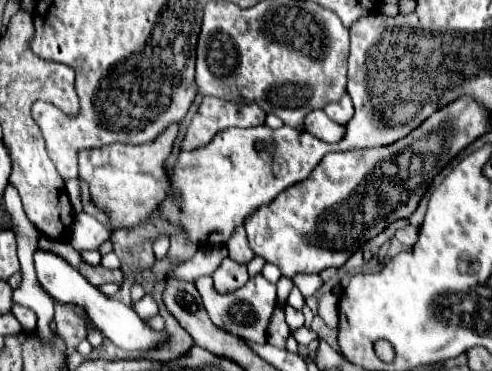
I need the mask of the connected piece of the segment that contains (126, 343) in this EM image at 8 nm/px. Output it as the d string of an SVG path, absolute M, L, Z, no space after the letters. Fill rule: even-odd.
M36 250L34 252L34 266L36 266L36 272L38 272L38 280L42 284L42 288L58 302L62 304L78 304L80 308L86 310L86 314L90 316L90 320L96 324L96 328L116 346L124 348L124 350L150 350L154 346L158 346L160 342L166 340L166 334L164 332L156 332L152 328L148 328L144 324L142 318L138 318L138 314L114 300L114 298L106 298L104 294L98 292L96 286L92 286L78 270L74 270L64 258L56 256L56 252L52 250Z

